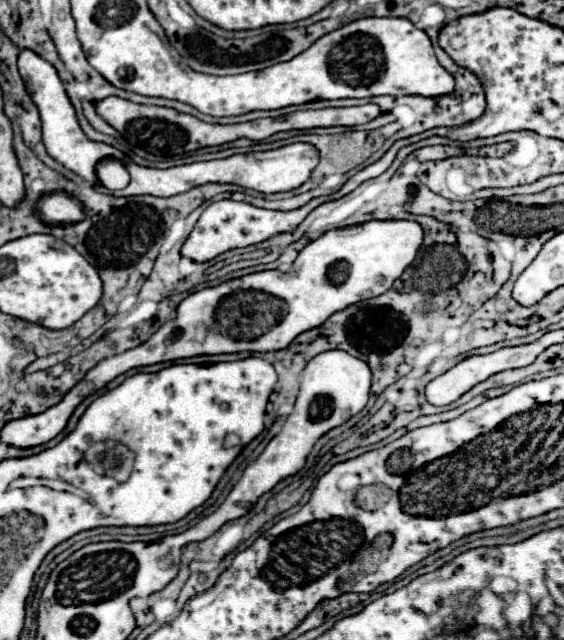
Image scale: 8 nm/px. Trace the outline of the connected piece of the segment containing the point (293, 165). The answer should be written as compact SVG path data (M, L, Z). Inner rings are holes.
M289 144L279 150L251 152L251 154L235 154L225 160L211 160L211 162L195 162L187 166L175 166L167 170L155 170L155 168L143 168L137 166L131 160L125 160L125 168L131 174L131 182L127 188L113 192L115 196L137 196L137 194L151 194L151 196L175 196L183 194L195 186L219 182L219 184L237 184L243 188L253 188L263 194L273 192L289 192L299 188L303 182L309 180L313 168L319 163L319 152L311 144Z

